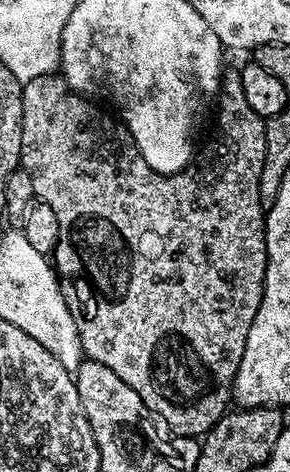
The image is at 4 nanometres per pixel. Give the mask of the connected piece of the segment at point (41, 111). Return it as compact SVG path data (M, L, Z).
M240 71L224 73L219 95L215 101L217 137L210 142L209 148L203 149L202 152L200 149L199 155L189 167L176 172L174 176L160 176L158 172L147 166L147 162L143 162L124 124L117 122L113 125L109 120L93 120L93 108L89 105L92 103L84 95L72 91L60 75L50 74L24 81L21 101L23 114L21 115L20 167L31 176L34 197L40 203L51 206L51 210L55 210L55 218L59 222L59 242L51 253L51 263L61 285L65 305L67 310L71 310L75 330L81 339L82 353L88 359L107 366L107 370L119 374L119 378L123 378L123 382L127 382L127 386L131 386L131 390L139 394L142 402L153 411L154 416L163 421L164 427L170 433L194 438L204 437L230 407L230 385L237 377L239 362L247 346L247 334L251 330L251 322L255 322L255 314L263 298L265 271L269 257L265 245L265 212L261 206L259 190L265 161L265 120L259 114L255 114L251 106L247 106L247 98L243 98Z

